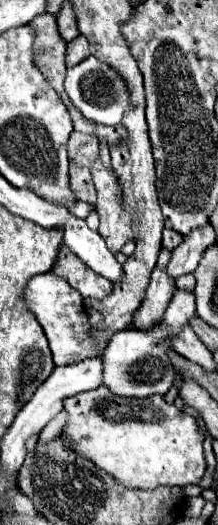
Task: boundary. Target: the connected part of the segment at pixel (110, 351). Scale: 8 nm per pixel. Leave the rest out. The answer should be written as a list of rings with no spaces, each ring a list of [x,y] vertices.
[[[179,289],[163,315],[163,323],[157,323],[149,331],[125,329],[121,333],[115,333],[103,353],[103,385],[109,387],[111,393],[121,397],[165,395],[175,383],[175,369],[173,365],[169,365],[169,359],[165,357],[169,349],[169,335],[177,333],[183,325],[187,325],[193,313],[195,313],[193,293]]]

